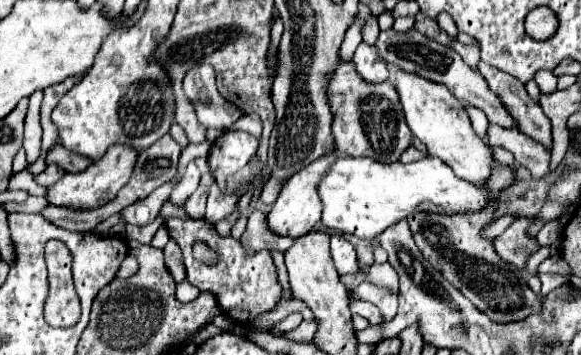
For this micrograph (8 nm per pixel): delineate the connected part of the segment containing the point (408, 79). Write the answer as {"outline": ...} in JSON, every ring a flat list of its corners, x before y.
{"outline":[[396,69,392,81,398,91,406,123,412,135,428,147,428,153,450,163,454,173,470,183,480,185,480,181,486,181,484,177,490,175,490,165,494,161,488,143,474,133,468,113,464,111,464,105,446,89,446,85,428,81,404,69]]}

